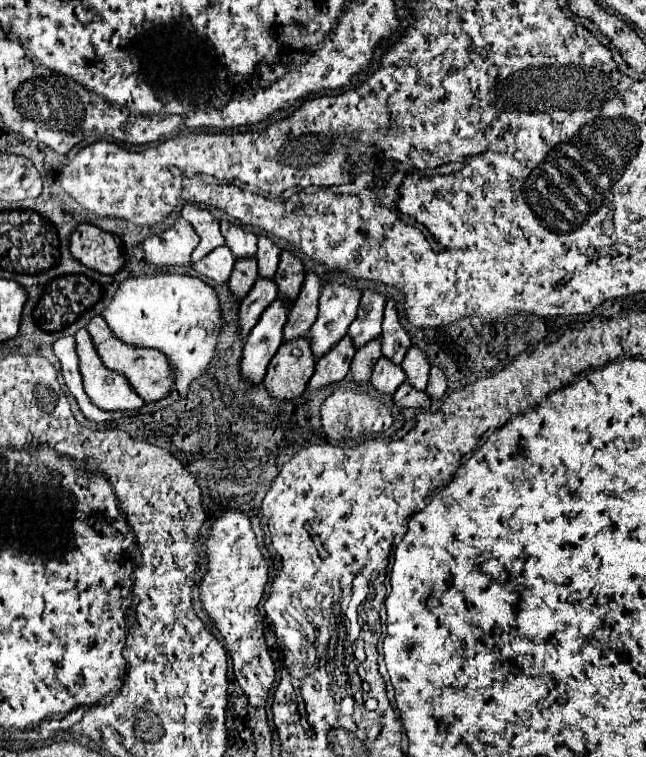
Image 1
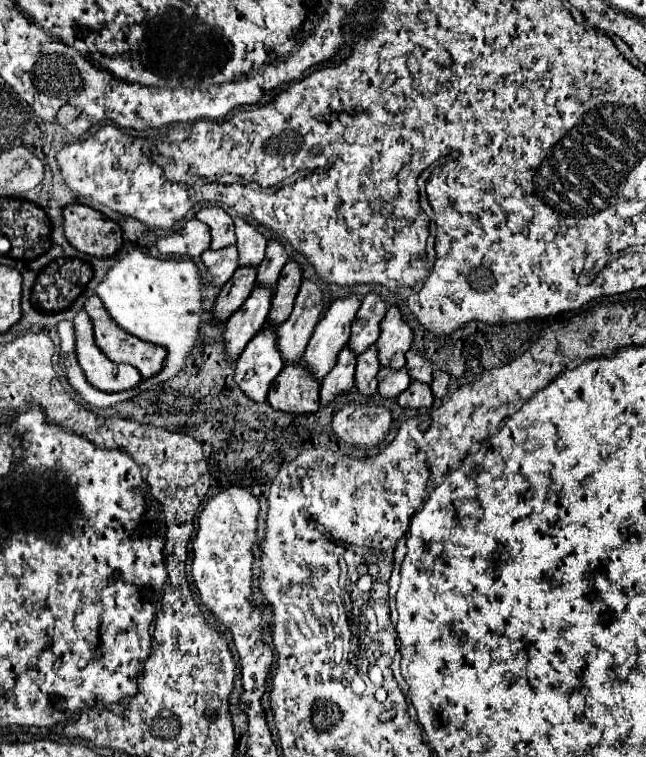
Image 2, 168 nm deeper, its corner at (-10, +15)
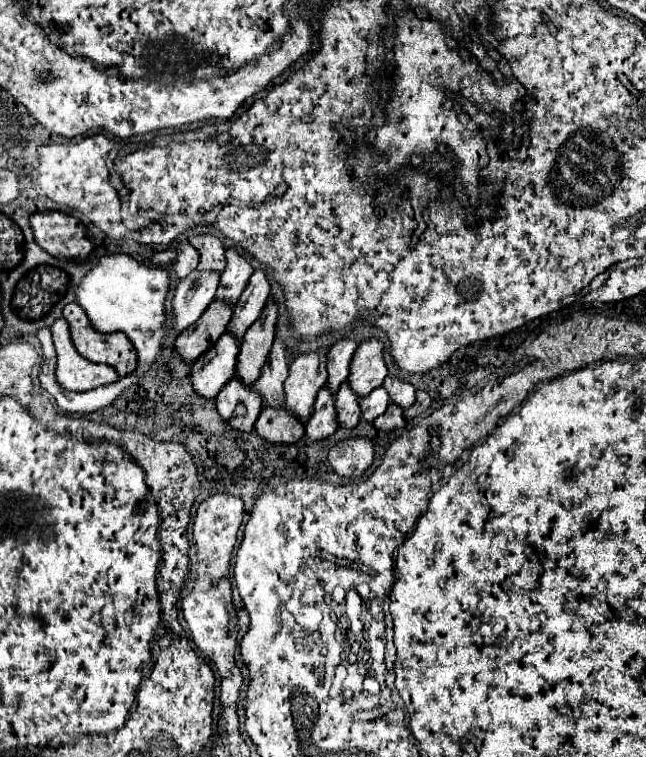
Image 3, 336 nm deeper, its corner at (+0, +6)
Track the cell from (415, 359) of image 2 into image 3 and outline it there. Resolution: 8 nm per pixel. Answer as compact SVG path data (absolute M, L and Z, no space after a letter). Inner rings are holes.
M388 376L382 386L386 388L386 392L390 396L390 402L400 406L400 408L404 408L404 410L410 408L414 404L414 400L416 400L414 386L404 382L404 380L400 380L400 378L396 378L396 376Z

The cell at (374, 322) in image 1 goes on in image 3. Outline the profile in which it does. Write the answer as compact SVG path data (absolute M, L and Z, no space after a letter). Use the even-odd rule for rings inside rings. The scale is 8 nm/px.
M340 340L330 348L328 360L326 360L326 368L328 368L326 386L332 392L332 396L336 396L340 384L346 380L348 364L350 364L350 358L356 348L358 348L358 344L354 340Z

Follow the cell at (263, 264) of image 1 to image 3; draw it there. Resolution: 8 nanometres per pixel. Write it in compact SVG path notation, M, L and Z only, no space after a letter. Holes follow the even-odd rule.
M262 270L254 272L246 290L242 292L240 300L232 308L232 320L228 322L226 332L234 334L236 340L242 340L242 336L250 328L250 324L260 316L260 312L268 300L268 294L270 294L270 284L268 284L266 274Z

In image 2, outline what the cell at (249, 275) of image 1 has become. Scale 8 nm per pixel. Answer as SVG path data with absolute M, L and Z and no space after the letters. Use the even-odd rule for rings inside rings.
M238 267L232 279L220 291L212 307L216 317L220 317L220 321L226 321L236 309L240 309L240 305L250 295L254 283L256 283L256 267Z

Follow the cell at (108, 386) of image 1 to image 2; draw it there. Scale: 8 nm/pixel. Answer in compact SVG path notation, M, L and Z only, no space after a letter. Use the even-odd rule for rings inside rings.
M80 311L74 317L74 329L76 329L78 363L84 369L88 383L106 393L128 391L140 385L142 377L132 365L114 363L98 349L94 339L94 327L88 313Z

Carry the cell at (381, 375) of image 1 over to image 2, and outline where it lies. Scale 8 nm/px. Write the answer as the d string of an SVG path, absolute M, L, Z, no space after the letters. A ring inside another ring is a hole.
M382 367L378 373L378 393L382 397L398 397L410 383L410 373L406 367L390 369Z

